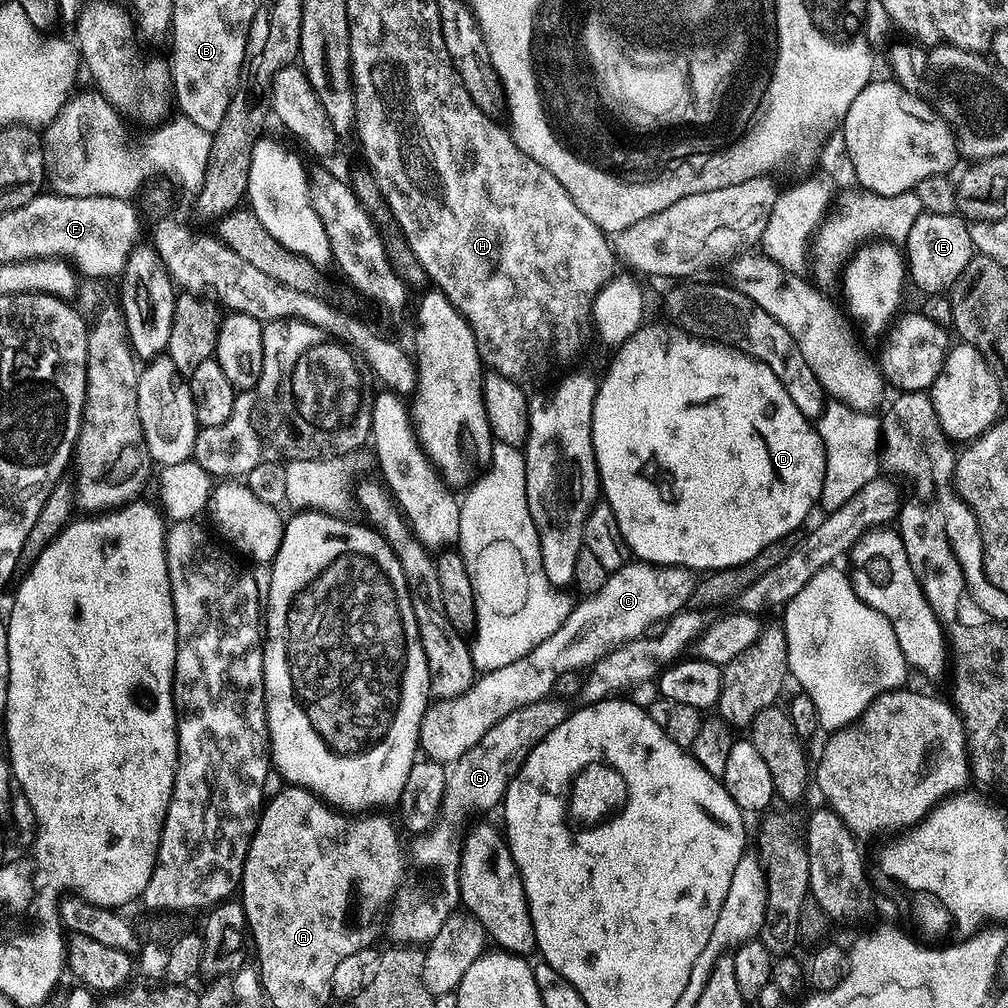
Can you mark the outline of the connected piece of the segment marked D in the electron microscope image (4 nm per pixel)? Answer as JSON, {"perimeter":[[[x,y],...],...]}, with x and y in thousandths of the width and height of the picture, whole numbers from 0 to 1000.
{"perimeter":[[[636,321],[627,333],[608,348],[611,350],[599,374],[594,374],[588,399],[587,431],[597,496],[609,508],[622,547],[632,557],[641,560],[672,560],[675,563],[686,563],[694,569],[712,563],[731,563],[747,556],[760,542],[764,542],[764,538],[772,538],[778,532],[787,531],[791,527],[789,524],[805,510],[806,503],[811,503],[816,484],[816,441],[807,418],[801,417],[796,407],[788,403],[788,395],[780,391],[780,383],[768,375],[768,367],[764,367],[764,363],[752,359],[740,349],[733,349],[731,345],[695,335],[680,329],[674,323],[663,321]]]}

